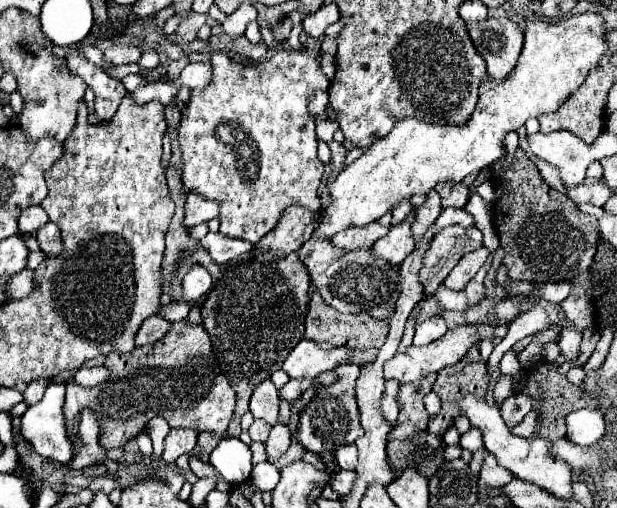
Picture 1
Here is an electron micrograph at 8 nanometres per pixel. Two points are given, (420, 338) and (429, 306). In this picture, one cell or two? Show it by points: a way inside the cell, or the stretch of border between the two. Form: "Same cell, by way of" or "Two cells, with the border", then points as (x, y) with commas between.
Two cells, with the border (416, 323), (426, 320), (428, 317), (440, 315)

